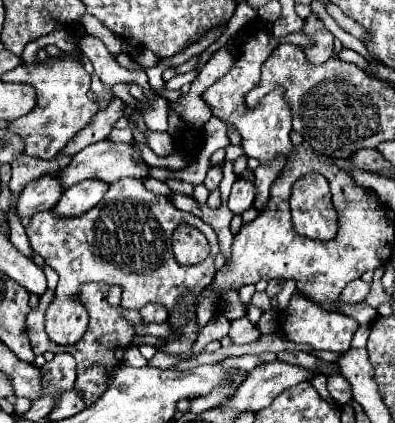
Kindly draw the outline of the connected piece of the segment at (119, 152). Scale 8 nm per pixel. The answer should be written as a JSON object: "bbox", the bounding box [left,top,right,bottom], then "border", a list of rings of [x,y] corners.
{"bbox":[62,141,150,187],"border":[[[98,141],[76,153],[72,157],[72,163],[66,169],[62,169],[64,187],[72,187],[86,179],[114,183],[124,177],[150,177],[150,167],[146,163],[140,165],[140,161],[132,157],[132,145],[128,143]]]}

